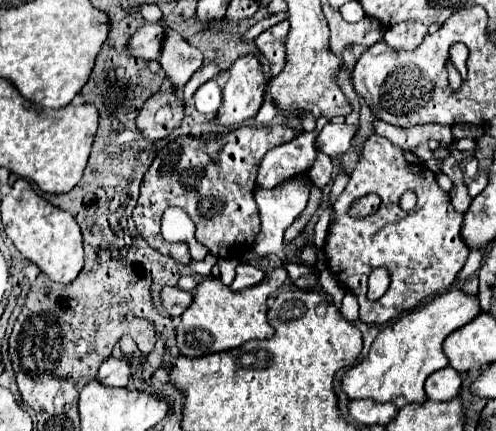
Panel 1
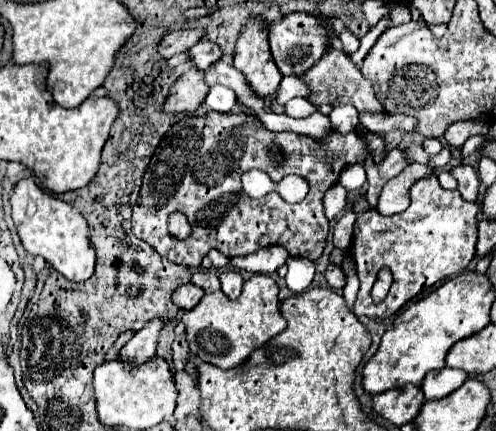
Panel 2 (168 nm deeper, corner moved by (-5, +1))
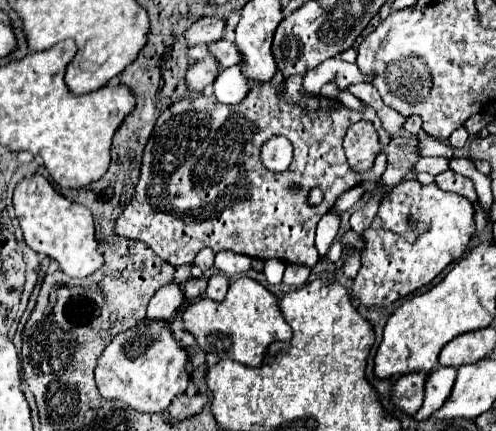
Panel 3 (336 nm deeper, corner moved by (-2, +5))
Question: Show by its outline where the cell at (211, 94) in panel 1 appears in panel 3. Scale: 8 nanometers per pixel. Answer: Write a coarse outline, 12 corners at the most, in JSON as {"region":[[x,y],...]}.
{"region":[[239,66],[225,68],[213,82],[221,104],[247,96],[247,78]]}

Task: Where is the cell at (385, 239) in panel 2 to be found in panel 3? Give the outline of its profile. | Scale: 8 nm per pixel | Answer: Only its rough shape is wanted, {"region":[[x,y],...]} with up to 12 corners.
{"region":[[405,180],[363,232],[351,296],[389,306],[465,254],[473,204]]}

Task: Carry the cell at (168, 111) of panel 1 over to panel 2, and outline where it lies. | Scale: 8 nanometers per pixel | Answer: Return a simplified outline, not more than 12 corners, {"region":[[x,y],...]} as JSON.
{"region":[[190,66],[170,88],[164,110],[194,112],[204,102],[204,72]]}

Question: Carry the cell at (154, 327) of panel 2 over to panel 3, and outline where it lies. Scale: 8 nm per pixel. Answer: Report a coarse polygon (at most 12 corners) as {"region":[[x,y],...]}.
{"region":[[167,284],[149,302],[145,322],[169,320],[183,302],[177,284]]}

